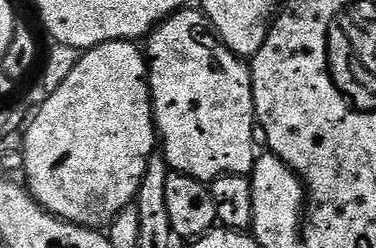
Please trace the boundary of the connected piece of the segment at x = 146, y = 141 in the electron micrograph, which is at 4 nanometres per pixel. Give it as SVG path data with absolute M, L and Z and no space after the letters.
M136 41L132 42L104 42L82 53L80 60L71 68L71 76L55 88L55 92L42 106L37 107L23 130L23 151L25 150L25 178L24 185L34 200L43 207L48 214L55 214L65 222L74 222L77 226L90 228L105 228L123 208L134 205L137 193L141 187L143 176L149 167L149 159L153 157L159 146L159 135L153 116L153 98L149 94L149 68L146 55Z

